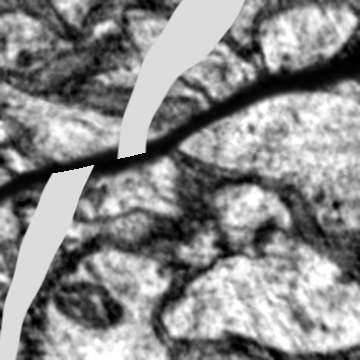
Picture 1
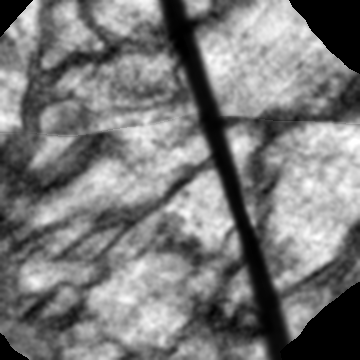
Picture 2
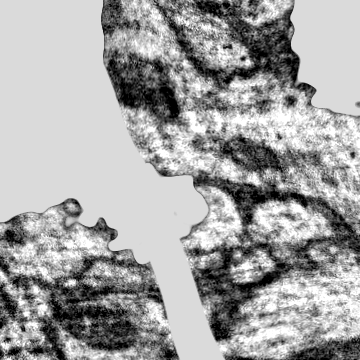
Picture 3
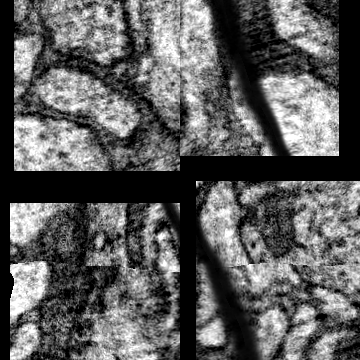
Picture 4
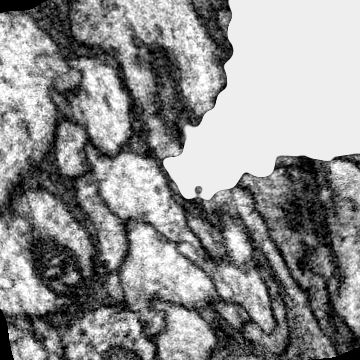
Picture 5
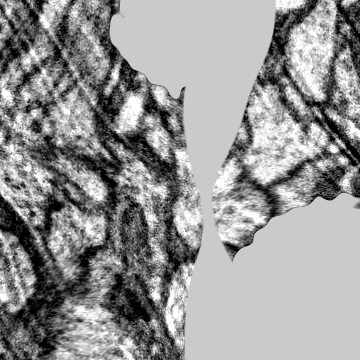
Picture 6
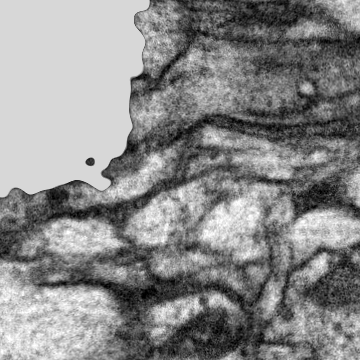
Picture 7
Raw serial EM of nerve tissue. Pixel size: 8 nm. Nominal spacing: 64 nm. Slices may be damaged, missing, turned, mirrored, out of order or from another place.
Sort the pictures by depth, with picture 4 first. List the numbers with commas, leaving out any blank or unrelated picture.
4, 7, 6, 5, 3, 2, 1

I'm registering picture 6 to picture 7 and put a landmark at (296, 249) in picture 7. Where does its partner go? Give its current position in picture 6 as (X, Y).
(326, 100)

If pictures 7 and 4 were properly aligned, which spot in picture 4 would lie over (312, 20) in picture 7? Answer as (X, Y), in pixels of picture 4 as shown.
(49, 229)

